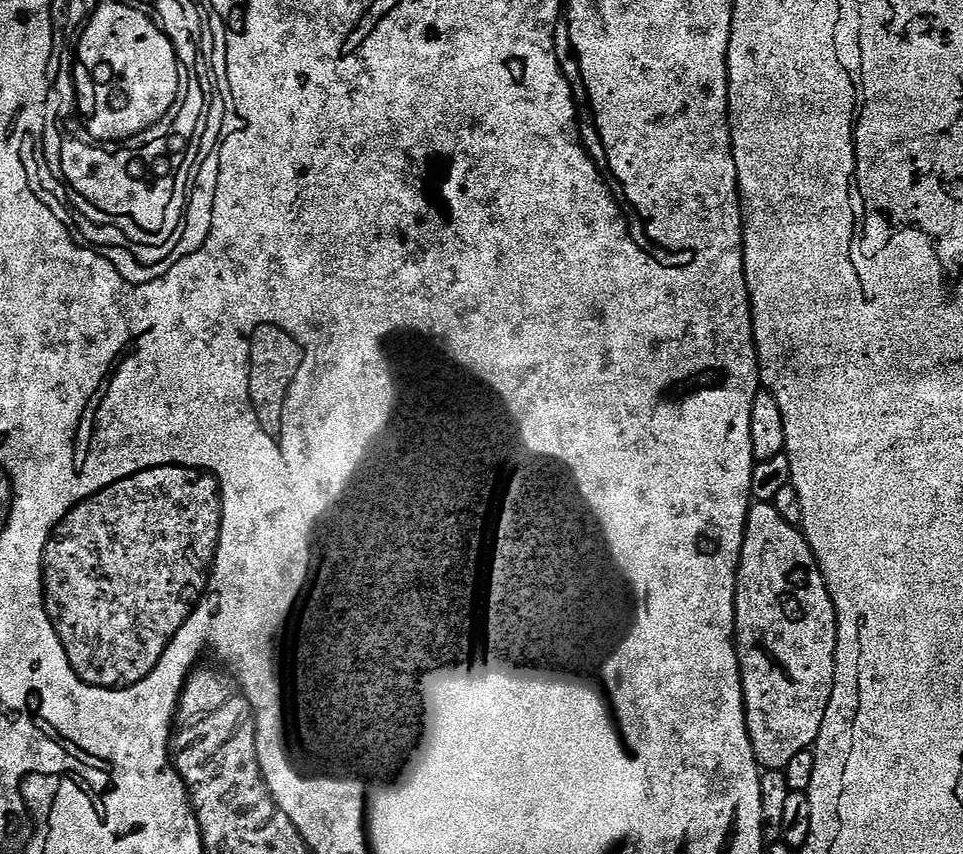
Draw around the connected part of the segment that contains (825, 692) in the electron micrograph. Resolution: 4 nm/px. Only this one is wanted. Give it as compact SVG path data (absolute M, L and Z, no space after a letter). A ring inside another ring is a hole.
M753 503L748 509L746 530L742 542L740 565L736 571L736 657L740 660L740 681L744 687L744 713L748 719L748 733L754 746L756 763L764 770L784 770L792 758L800 751L809 750L815 745L822 730L822 718L826 718L826 706L830 706L830 694L834 694L836 677L836 611L834 602L826 590L826 582L820 573L818 562L810 550L808 540L797 526L788 525L778 514L773 503Z

